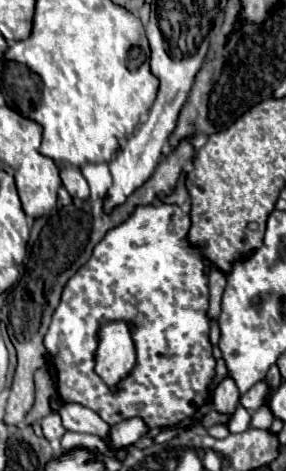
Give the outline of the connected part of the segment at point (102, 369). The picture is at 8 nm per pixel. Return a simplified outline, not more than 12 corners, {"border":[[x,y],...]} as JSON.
{"border":[[127,322],[99,330],[95,372],[115,386],[137,356]]}

